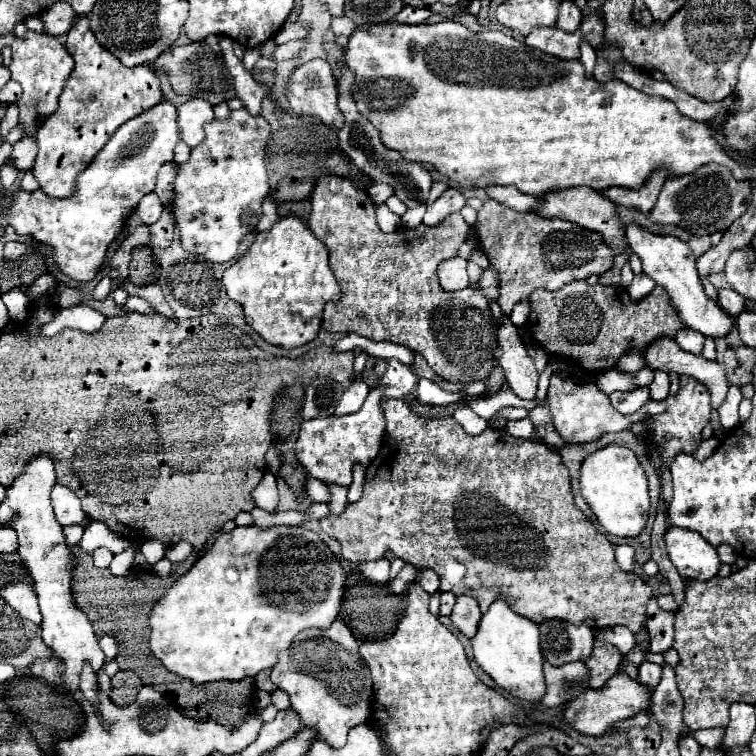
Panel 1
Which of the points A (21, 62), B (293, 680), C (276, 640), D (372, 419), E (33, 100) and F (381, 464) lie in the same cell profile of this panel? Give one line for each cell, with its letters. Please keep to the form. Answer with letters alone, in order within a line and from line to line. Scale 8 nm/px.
A E
B
C
D
F

